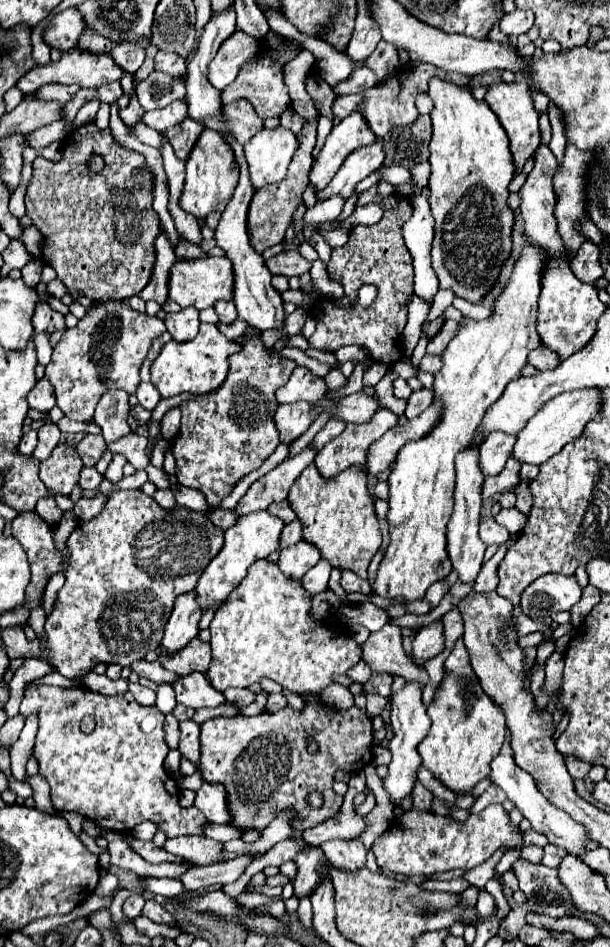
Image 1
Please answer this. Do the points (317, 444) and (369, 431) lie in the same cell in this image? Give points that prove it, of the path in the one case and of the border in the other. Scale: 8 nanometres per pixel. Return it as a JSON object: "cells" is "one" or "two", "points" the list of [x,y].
{"cells":"two","points":[[316,453],[319,453],[327,442],[341,434],[345,429],[345,424]]}

